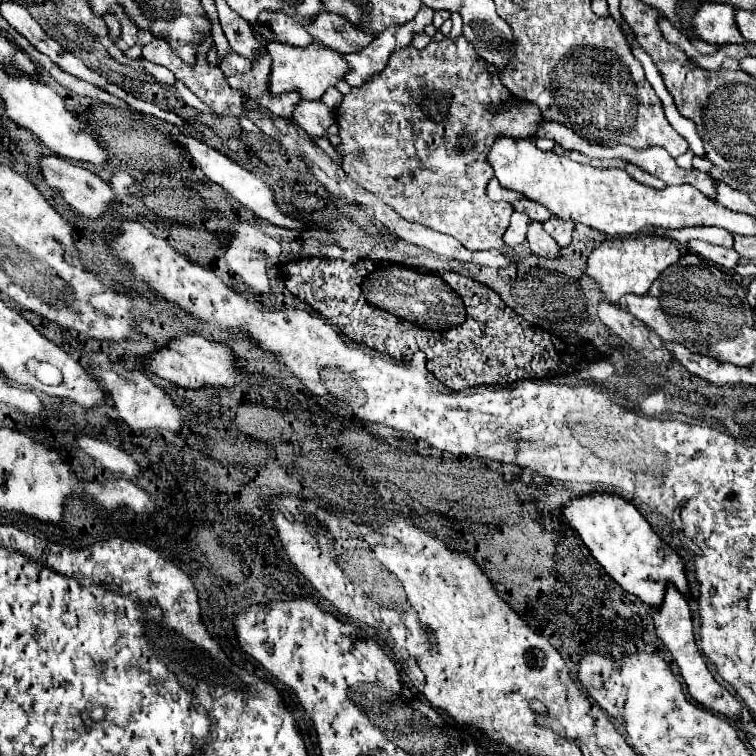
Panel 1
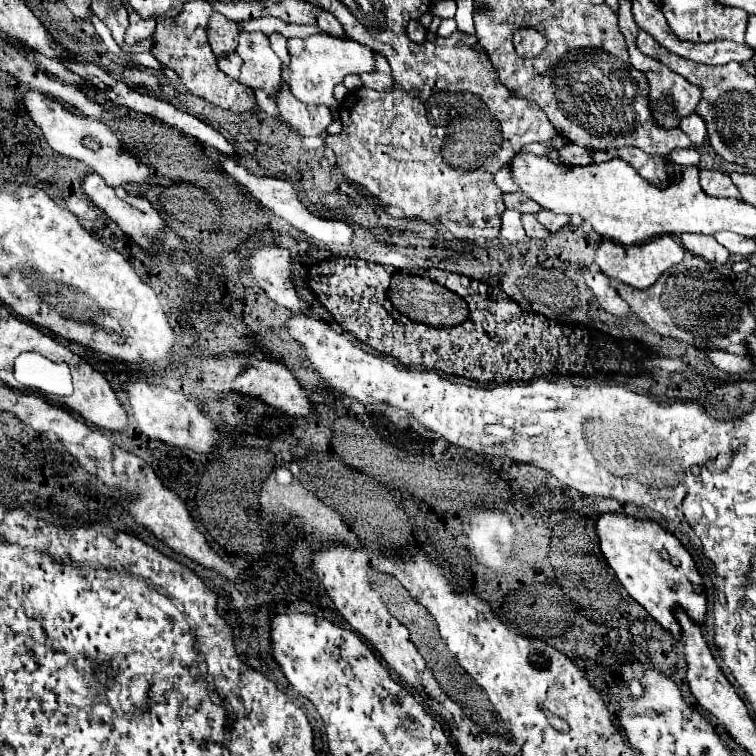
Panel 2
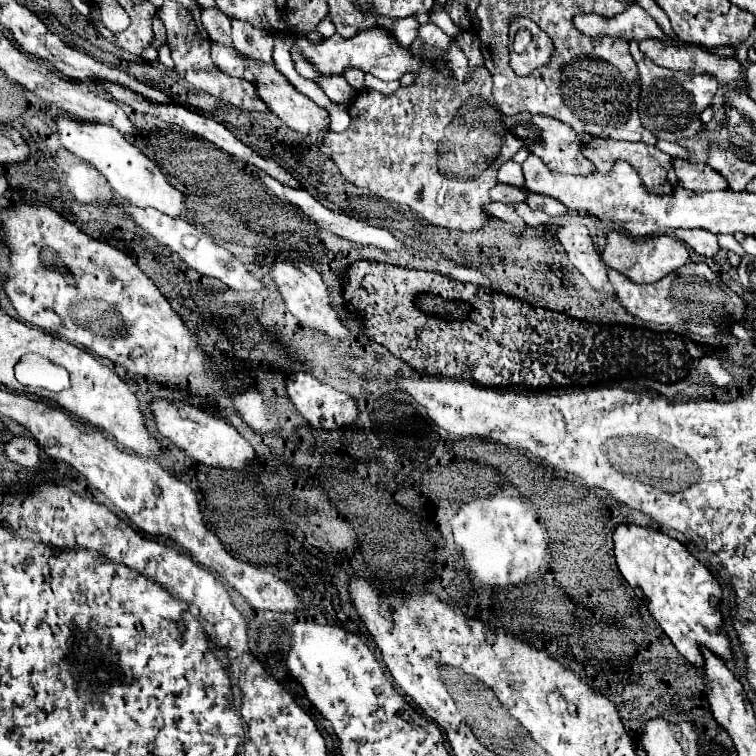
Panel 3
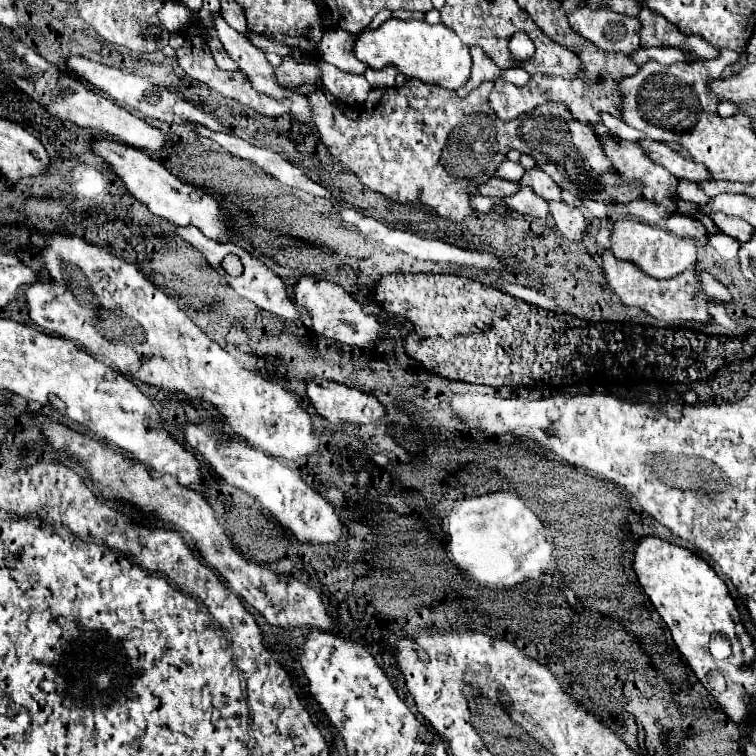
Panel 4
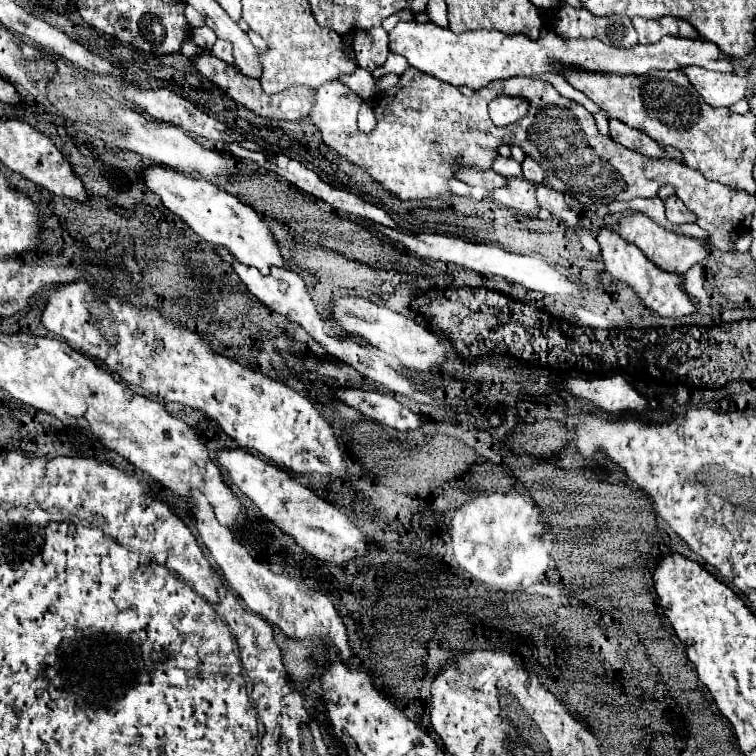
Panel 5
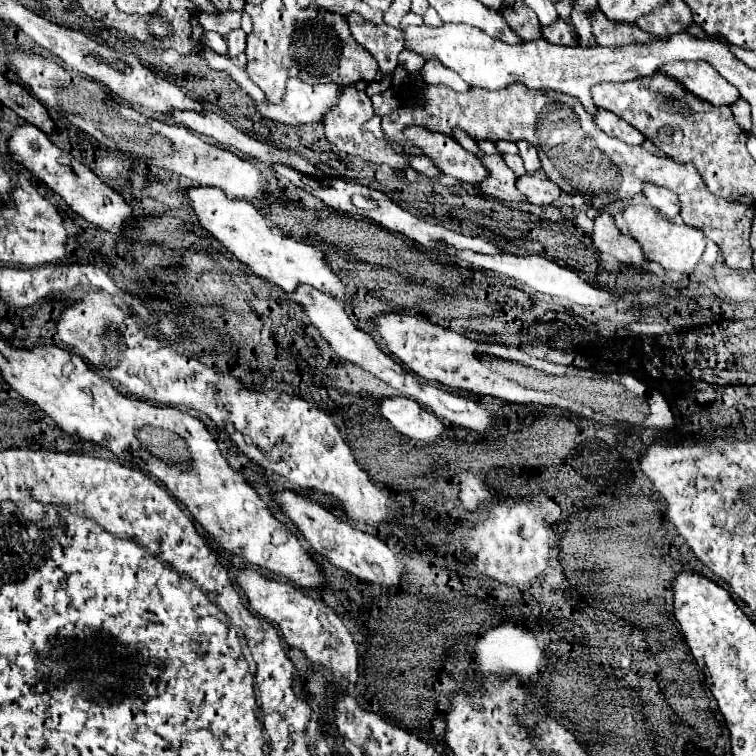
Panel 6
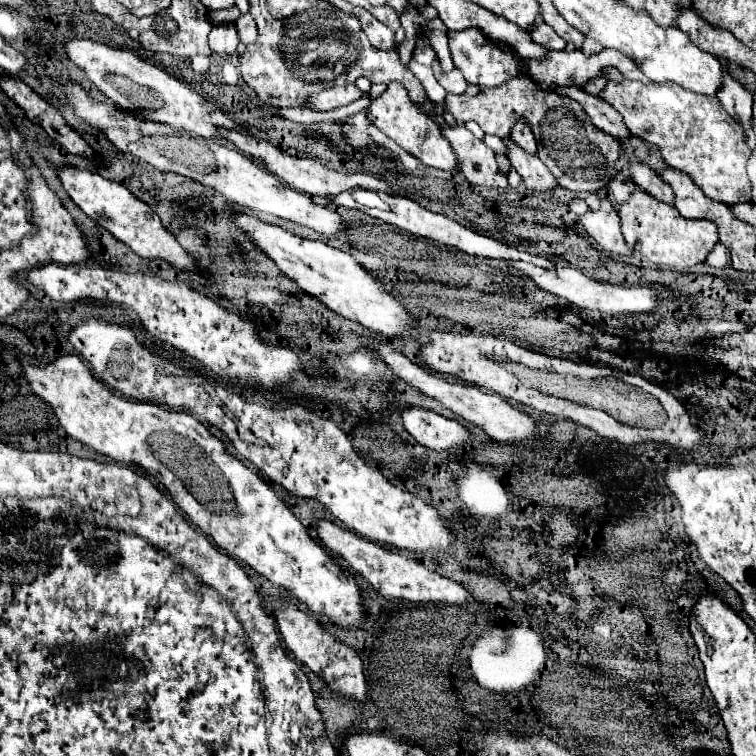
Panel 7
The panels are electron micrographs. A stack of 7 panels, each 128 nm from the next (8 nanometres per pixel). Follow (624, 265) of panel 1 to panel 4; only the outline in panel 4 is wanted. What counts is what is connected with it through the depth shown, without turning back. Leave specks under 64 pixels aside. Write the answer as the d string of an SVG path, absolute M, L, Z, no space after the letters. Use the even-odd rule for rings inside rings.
M624 218L614 224L610 232L610 250L616 258L636 264L644 274L658 280L672 278L696 264L696 244L692 240L672 236L672 232L666 232L662 228L654 228L648 224L640 224L632 218Z

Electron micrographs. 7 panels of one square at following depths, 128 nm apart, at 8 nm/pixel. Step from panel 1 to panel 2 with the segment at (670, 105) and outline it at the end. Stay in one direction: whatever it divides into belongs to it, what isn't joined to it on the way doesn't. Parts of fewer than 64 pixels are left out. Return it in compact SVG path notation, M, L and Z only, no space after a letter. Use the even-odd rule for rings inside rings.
M692 114L692 116L686 116L684 120L680 120L680 130L692 140L692 144L696 148L700 148L704 144L706 126L704 126L704 120L698 114Z

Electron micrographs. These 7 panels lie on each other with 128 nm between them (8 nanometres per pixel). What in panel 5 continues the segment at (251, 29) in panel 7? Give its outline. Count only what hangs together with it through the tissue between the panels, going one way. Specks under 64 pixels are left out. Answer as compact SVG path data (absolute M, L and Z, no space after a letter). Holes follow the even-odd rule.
M216 40L216 42L214 42L212 54L218 56L220 60L228 62L228 64L234 64L234 58L232 58L232 44L228 44L228 42L224 42L224 40Z

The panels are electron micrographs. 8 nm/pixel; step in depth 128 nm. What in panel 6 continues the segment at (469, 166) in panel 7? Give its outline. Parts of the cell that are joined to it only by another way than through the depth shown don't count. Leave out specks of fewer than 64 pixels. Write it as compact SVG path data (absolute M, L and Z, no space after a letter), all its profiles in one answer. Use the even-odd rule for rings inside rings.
M500 154L484 156L482 162L490 172L490 176L478 184L478 188L484 194L498 198L498 200L506 200L506 202L528 202L524 200L524 196L520 196L516 188L516 174L504 164Z

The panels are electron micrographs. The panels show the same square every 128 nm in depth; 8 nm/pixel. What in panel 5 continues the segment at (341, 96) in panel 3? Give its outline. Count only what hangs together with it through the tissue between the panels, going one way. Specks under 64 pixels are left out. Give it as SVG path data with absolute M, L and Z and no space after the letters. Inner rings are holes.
M356 68L352 74L342 74L338 80L346 84L354 94L358 94L364 102L370 102L372 96L376 94L376 80L364 68Z

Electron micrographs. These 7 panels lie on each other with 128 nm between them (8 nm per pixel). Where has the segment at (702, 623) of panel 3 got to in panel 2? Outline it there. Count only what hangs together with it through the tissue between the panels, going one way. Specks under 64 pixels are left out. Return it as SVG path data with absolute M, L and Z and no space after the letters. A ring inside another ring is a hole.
M604 512L596 516L594 528L600 540L600 552L604 560L614 570L626 592L638 604L642 604L658 624L670 630L674 638L680 638L680 624L672 614L674 604L680 604L694 622L702 624L706 614L706 594L702 586L702 576L676 536L666 532L658 522L626 516L622 512ZM662 548L668 550L670 560L662 560L658 556L658 550Z

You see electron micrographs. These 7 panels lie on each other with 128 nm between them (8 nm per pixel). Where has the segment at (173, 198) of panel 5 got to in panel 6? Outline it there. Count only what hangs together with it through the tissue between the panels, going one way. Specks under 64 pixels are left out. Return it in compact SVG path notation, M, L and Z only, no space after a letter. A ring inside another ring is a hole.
M192 186L186 190L186 196L190 208L198 216L200 228L216 238L242 264L246 264L254 276L260 276L286 292L292 292L298 282L304 282L334 298L354 302L354 294L342 284L338 274L330 270L320 248L296 242L294 238L282 234L282 230L266 216L262 216L252 202L228 198L220 188L212 186Z

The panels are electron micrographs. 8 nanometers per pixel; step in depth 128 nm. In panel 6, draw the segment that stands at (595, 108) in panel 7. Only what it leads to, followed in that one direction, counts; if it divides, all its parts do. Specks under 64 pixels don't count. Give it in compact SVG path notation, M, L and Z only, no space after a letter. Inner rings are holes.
M598 110L594 120L600 126L600 130L604 130L612 138L624 140L626 144L642 144L644 142L642 132L636 132L634 126L630 126L628 122L624 122L622 118L618 118L616 114L612 114L608 110Z

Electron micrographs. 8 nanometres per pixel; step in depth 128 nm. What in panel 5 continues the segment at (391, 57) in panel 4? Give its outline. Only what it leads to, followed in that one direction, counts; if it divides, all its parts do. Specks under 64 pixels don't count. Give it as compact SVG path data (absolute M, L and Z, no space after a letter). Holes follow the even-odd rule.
M398 22L392 32L388 32L388 48L394 54L400 54L408 60L408 64L422 74L434 76L452 86L468 86L472 90L480 90L488 82L496 78L512 78L512 76L536 76L544 72L558 74L560 66L578 66L582 70L592 72L616 72L616 74L644 74L652 68L658 70L676 70L686 66L700 66L704 70L730 72L730 58L716 48L716 44L708 40L686 40L664 36L656 44L636 44L634 48L616 48L602 44L596 38L560 38L554 30L542 28L538 40L530 40L522 34L502 34L496 30L472 30L454 34L450 28L440 28L432 22Z

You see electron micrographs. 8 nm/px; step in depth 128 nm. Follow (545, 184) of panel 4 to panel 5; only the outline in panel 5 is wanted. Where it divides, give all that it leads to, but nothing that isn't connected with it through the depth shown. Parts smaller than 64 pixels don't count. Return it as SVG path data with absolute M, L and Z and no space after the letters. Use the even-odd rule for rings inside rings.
M528 156L522 164L522 170L524 170L524 178L530 180L530 182L536 182L536 184L542 184L544 182L544 170Z

